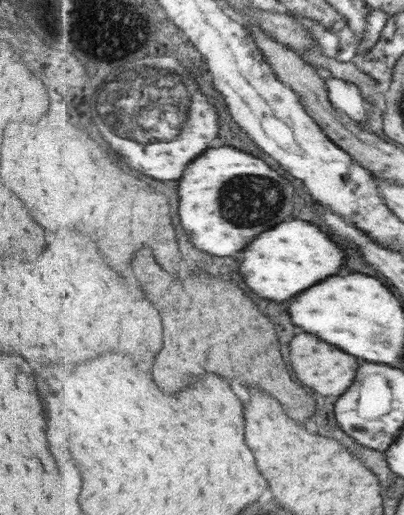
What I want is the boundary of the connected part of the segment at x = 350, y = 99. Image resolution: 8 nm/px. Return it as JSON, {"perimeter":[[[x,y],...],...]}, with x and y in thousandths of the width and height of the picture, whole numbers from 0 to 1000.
{"perimeter":[[[817,150],[809,153],[809,173],[827,210],[879,233],[891,249],[913,252],[916,237],[906,221],[911,204],[886,165]]]}

